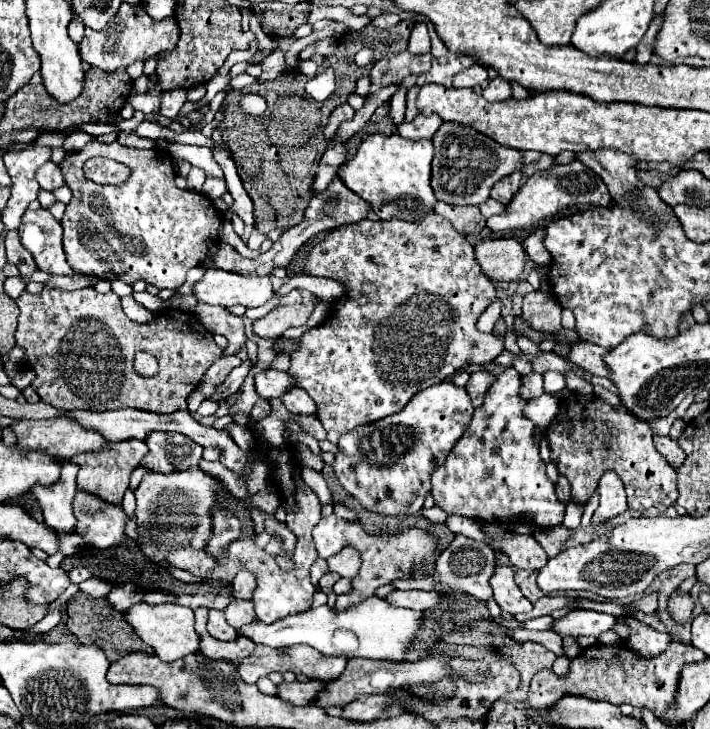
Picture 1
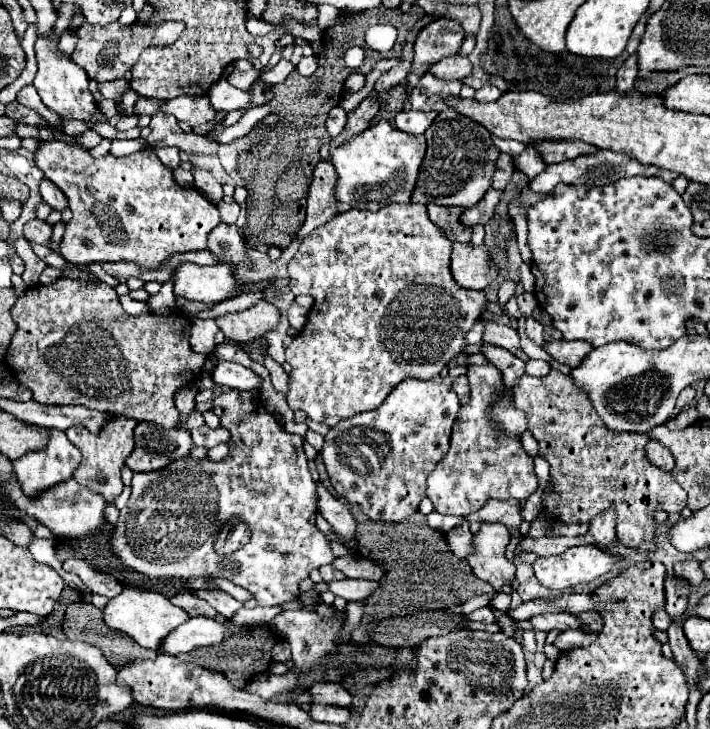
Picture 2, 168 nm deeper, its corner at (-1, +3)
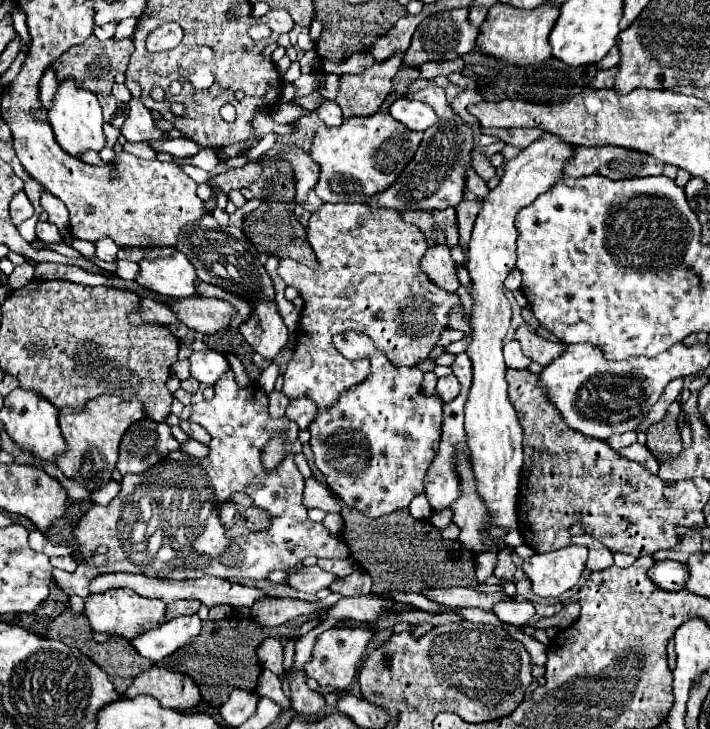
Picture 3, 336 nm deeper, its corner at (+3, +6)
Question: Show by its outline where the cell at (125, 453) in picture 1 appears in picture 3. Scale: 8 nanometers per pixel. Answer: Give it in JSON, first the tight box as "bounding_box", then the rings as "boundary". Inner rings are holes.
{"bounding_box":[57,397,143,491],"boundary":[[[95,397],[85,405],[85,409],[61,409],[59,427],[67,441],[67,451],[57,459],[57,467],[67,479],[81,483],[85,489],[95,491],[111,481],[111,471],[115,469],[119,457],[121,437],[129,425],[143,419],[143,405],[139,401],[123,401],[121,397]]]}

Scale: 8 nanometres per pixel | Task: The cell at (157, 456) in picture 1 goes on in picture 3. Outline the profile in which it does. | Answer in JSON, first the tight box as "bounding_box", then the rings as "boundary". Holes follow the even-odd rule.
{"bounding_box":[117,419,179,475],"boundary":[[[151,419],[135,421],[121,439],[117,469],[121,475],[143,473],[171,451],[179,449],[179,441],[173,437],[167,423],[155,423]]]}

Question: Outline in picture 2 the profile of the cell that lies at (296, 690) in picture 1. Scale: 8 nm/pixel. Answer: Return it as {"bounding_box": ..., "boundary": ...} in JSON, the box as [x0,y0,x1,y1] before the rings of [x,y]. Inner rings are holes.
{"bounding_box":[309,682,351,708],"boundary":[[[317,682],[309,688],[311,700],[317,704],[331,704],[351,708],[351,694],[337,682]]]}

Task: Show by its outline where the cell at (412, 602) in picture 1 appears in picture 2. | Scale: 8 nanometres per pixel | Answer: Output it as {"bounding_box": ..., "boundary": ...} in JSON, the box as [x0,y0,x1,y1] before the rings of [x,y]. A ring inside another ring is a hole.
{"bounding_box":[327,578,379,602],"boundary":[[[345,578],[341,582],[335,580],[335,582],[327,584],[329,592],[333,592],[335,596],[343,596],[347,602],[349,600],[365,600],[377,588],[379,588],[379,584],[373,580],[353,580],[353,578]]]}

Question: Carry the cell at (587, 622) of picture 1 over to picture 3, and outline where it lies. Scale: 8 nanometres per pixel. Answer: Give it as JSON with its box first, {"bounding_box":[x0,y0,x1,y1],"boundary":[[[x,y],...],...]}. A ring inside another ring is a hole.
{"bounding_box":[493,601,535,627],"boundary":[[[503,601],[493,607],[493,613],[503,621],[511,625],[525,627],[535,617],[535,607],[529,601]]]}

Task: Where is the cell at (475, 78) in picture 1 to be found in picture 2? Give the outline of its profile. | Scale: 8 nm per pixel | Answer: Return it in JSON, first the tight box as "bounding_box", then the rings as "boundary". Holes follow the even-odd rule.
{"bounding_box":[431,56,471,80],"boundary":[[[451,56],[435,62],[431,66],[431,74],[441,80],[463,80],[471,74],[471,62],[465,56]]]}

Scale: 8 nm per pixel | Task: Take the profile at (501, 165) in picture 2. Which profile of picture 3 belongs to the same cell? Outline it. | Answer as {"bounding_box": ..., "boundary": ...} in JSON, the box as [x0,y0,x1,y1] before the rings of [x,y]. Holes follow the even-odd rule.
{"bounding_box":[473,141,505,181],"boundary":[[[499,141],[499,143],[493,143],[493,145],[489,145],[489,147],[475,147],[475,153],[473,153],[473,169],[475,169],[475,173],[477,173],[481,179],[489,181],[491,177],[497,175],[495,167],[491,165],[491,155],[497,153],[497,151],[501,151],[503,145],[505,145],[505,143]]]}

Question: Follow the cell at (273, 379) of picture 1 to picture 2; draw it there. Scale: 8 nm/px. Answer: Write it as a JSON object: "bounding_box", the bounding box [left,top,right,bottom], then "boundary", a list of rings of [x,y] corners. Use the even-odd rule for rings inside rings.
{"bounding_box":[211,362,261,390],"boundary":[[[217,362],[211,372],[211,378],[219,386],[237,388],[237,390],[253,390],[261,386],[261,378],[253,370],[231,362]]]}

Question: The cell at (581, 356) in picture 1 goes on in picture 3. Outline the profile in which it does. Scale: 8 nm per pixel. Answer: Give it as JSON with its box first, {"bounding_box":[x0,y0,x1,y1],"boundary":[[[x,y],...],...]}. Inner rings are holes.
{"bounding_box":[515,327,567,365],"boundary":[[[519,327],[515,333],[515,339],[521,343],[521,351],[541,365],[549,365],[551,361],[555,361],[555,357],[561,357],[563,349],[567,347],[561,341],[553,343],[539,337],[535,331],[529,331],[527,327]]]}

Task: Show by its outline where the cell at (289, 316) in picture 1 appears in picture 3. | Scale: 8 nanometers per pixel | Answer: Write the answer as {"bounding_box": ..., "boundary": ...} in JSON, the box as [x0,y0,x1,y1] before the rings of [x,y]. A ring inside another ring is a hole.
{"bounding_box":[171,297,237,333],"boundary":[[[187,297],[171,305],[189,329],[199,333],[217,333],[231,325],[231,319],[237,315],[237,309],[223,299],[205,299],[205,297]]]}

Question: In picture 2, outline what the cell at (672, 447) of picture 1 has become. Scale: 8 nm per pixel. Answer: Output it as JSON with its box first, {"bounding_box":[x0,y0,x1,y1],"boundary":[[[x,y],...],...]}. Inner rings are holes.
{"bounding_box":[645,440,675,472],"boundary":[[[655,440],[645,444],[645,456],[647,456],[647,460],[651,464],[655,464],[657,468],[663,468],[665,472],[671,472],[675,468],[673,454],[667,448],[663,448],[659,442],[655,442]]]}

